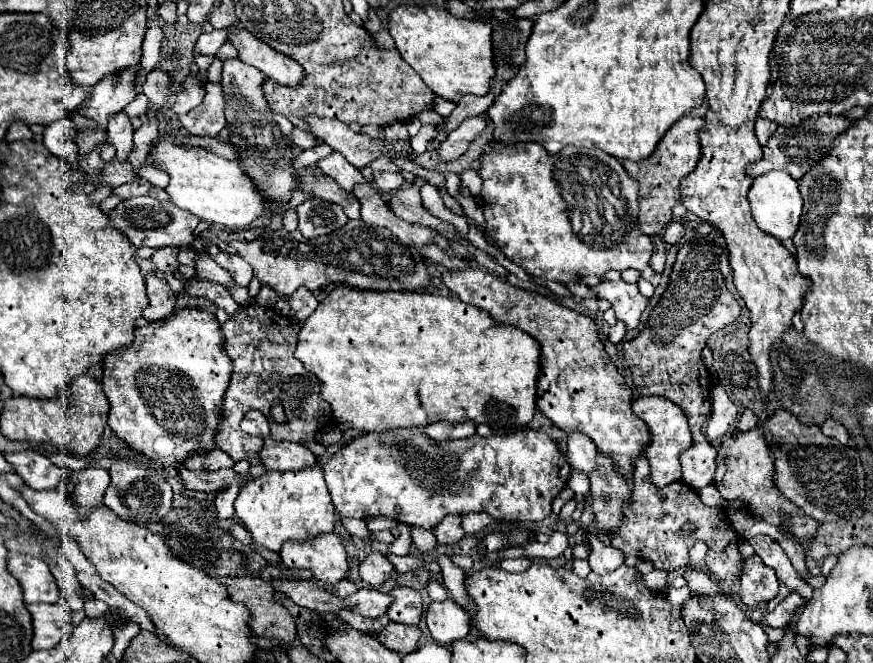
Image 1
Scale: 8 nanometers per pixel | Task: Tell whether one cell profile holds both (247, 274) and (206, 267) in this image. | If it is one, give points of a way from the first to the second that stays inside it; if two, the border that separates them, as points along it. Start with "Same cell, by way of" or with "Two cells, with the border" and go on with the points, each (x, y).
Two cells, with the border (212, 257), (221, 267), (223, 267), (223, 269), (226, 269), (231, 274), (231, 277), (234, 281), (234, 285)

